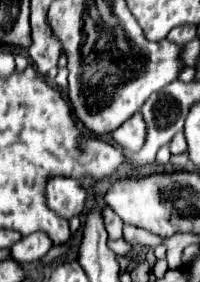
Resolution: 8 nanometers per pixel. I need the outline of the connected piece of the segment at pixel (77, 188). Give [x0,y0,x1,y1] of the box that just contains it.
[46,177,88,219]

